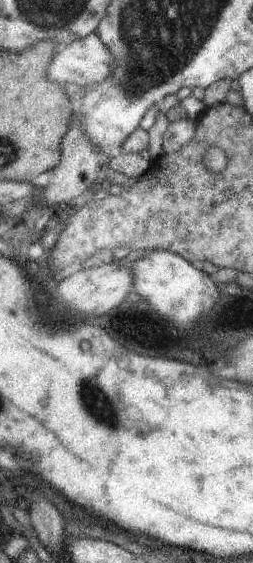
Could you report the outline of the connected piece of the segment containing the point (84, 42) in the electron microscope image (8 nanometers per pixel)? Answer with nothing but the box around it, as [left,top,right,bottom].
[45,32,115,85]

